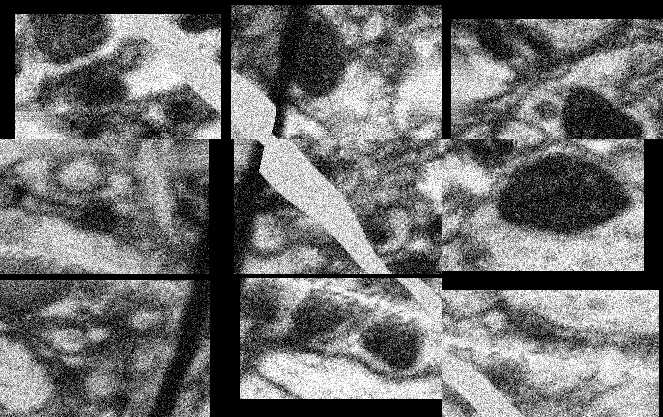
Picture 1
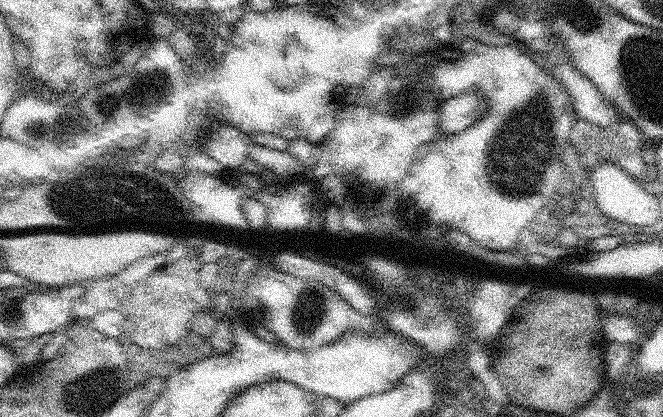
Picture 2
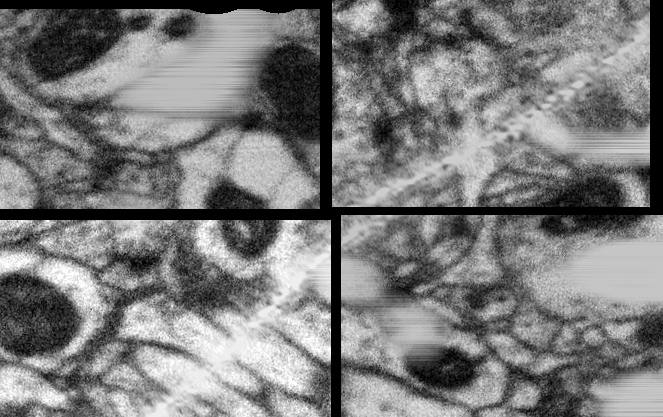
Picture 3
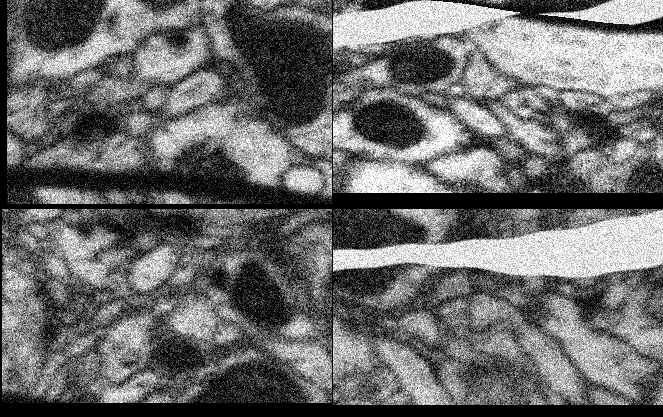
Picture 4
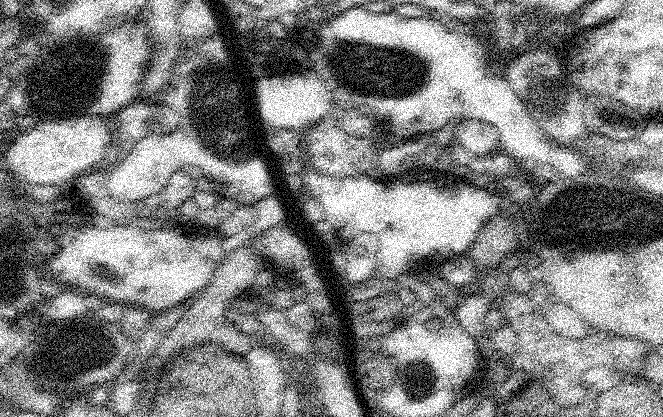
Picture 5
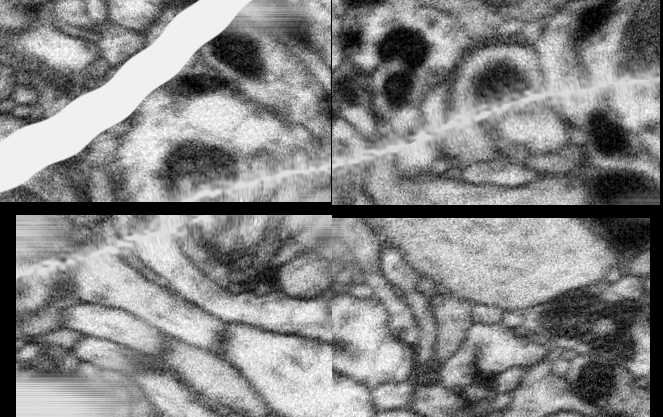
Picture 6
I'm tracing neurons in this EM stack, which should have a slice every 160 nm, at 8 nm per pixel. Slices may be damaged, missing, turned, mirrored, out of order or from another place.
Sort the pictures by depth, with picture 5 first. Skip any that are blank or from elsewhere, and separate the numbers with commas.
5, 2, 1, 4, 3, 6

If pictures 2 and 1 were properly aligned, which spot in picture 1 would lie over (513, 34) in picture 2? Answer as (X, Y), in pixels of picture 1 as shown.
(250, 26)

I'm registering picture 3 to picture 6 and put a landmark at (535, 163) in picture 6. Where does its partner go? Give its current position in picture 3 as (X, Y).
(582, 174)

